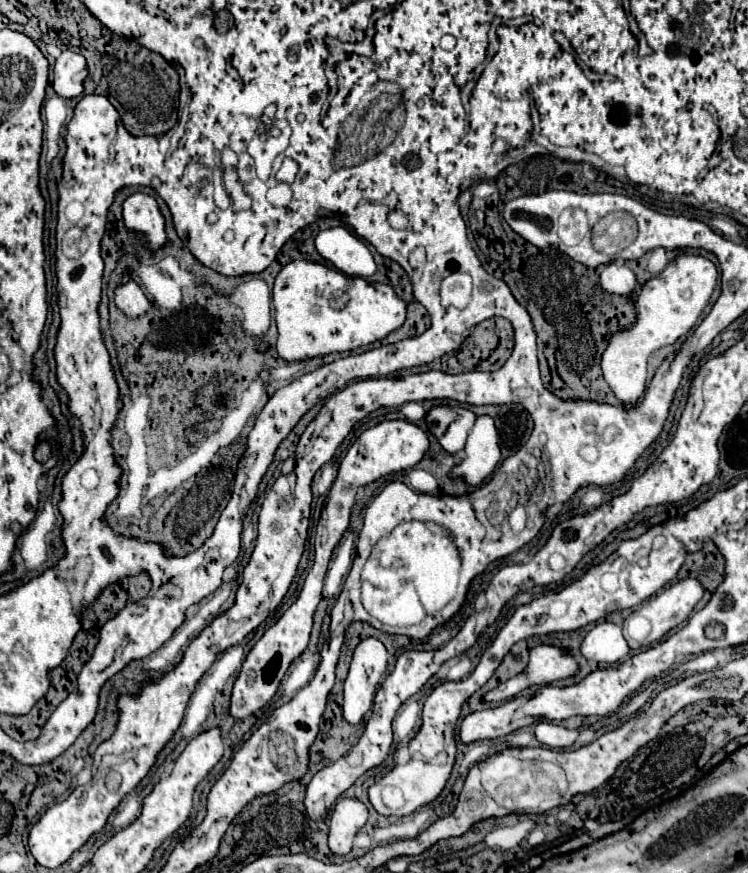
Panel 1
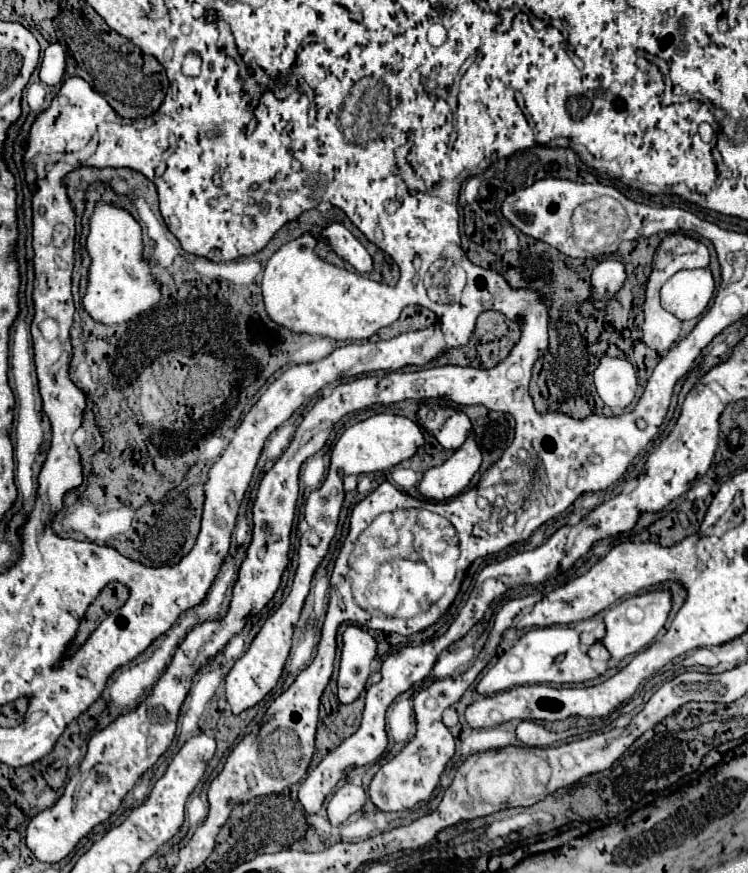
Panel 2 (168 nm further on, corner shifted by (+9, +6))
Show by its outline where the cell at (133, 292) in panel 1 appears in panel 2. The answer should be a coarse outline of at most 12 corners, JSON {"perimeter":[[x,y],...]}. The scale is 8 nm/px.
{"perimeter":[[98,203],[82,299],[94,321],[124,323],[160,301],[130,213]]}

